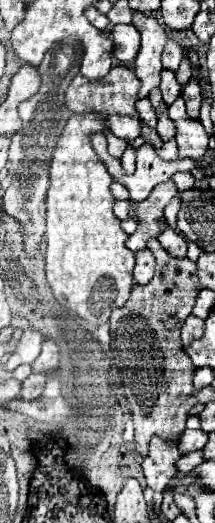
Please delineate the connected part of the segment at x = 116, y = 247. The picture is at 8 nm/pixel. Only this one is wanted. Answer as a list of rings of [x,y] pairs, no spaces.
[[[94,113],[74,115],[56,145],[56,161],[60,167],[52,167],[50,163],[50,189],[46,201],[46,279],[52,287],[52,293],[58,303],[74,311],[78,317],[88,321],[90,325],[102,325],[110,319],[110,311],[122,307],[130,291],[134,287],[132,269],[134,269],[134,253],[124,245],[128,235],[120,229],[120,219],[114,217],[112,205],[114,199],[110,195],[112,177],[108,175],[102,161],[96,157],[90,137],[96,131],[106,131],[106,119]]]

